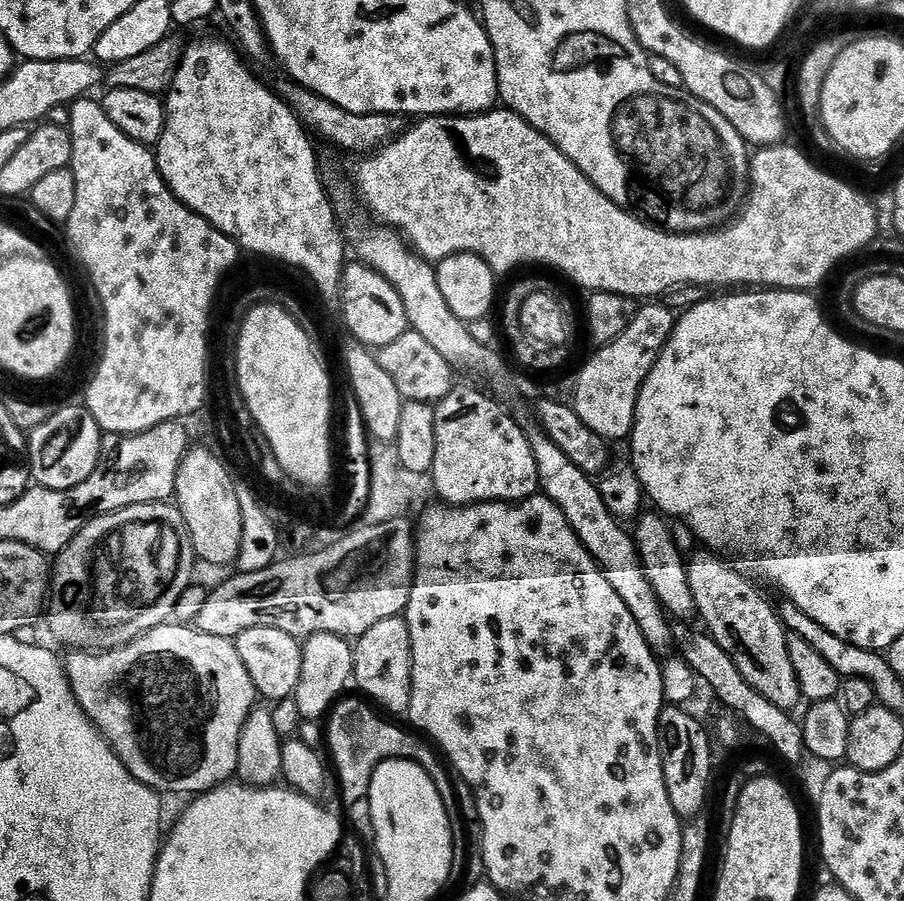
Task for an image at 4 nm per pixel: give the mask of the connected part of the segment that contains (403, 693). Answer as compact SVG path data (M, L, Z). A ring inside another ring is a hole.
M403 615L386 618L375 626L370 626L370 630L366 630L366 634L355 641L352 670L354 684L365 692L363 695L369 701L375 702L385 713L407 713L412 697L412 647L410 630Z

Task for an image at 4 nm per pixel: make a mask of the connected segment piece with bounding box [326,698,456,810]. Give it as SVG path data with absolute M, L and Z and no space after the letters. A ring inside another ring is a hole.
M341 699L331 709L326 720L328 723L328 748L332 751L333 761L331 760L331 763L334 765L335 779L336 776L340 779L340 796L345 800L345 805L361 803L367 797L370 782L374 778L374 770L378 770L378 766L382 762L412 760L416 764L421 764L426 770L426 774L430 774L434 786L438 786L438 794L442 794L444 805L449 810L455 809L456 788L452 785L451 778L448 777L449 769L442 763L441 757L427 743L419 744L411 736L411 734L413 735L411 731L403 732L398 725L383 720L383 718L388 718L381 715L371 703L365 702L363 699L360 699L361 701L348 699ZM439 759L442 765L440 765Z

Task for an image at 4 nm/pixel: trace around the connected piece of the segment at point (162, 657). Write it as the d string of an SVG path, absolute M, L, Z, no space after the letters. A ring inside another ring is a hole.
M160 622L157 624L160 624L157 628L149 627L136 640L131 640L129 644L123 644L121 648L111 648L109 652L69 651L67 653L68 660L66 656L66 671L68 680L72 684L72 693L76 696L76 700L87 716L92 719L96 729L112 745L117 758L128 767L135 780L142 782L148 788L155 788L160 794L166 791L192 791L197 794L210 792L213 788L219 788L220 785L229 783L236 776L238 742L244 724L248 721L248 716L251 715L252 709L257 707L258 693L233 641L223 640L221 636L206 634L195 626L185 626L179 622Z

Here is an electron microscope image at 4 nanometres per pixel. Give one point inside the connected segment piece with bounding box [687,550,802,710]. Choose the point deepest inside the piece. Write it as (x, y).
(739, 617)

